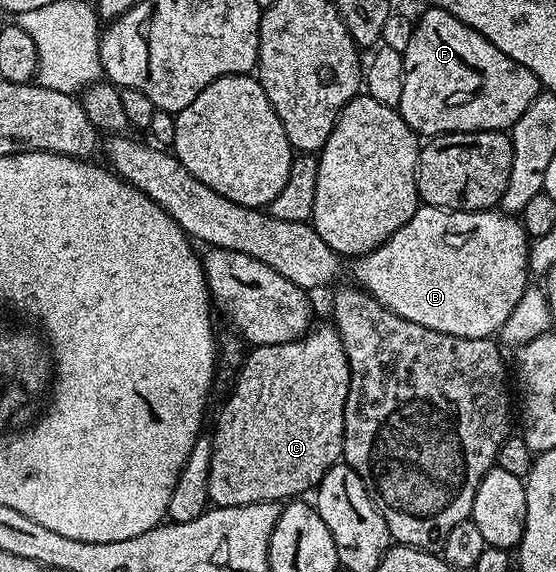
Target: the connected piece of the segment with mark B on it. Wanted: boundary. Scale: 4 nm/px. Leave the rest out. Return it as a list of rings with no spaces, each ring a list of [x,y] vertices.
[[[422,205],[388,241],[351,263],[354,263],[350,267],[353,282],[392,313],[416,321],[424,329],[436,329],[436,333],[488,339],[501,332],[504,321],[516,309],[516,301],[524,297],[528,286],[526,275],[530,271],[530,243],[521,222],[501,209],[445,211]]]

